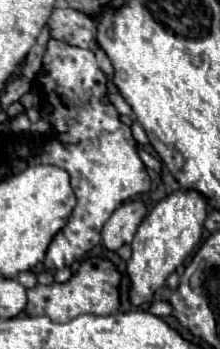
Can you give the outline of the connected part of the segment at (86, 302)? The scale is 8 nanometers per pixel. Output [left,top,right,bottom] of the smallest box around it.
[28,258,120,322]

